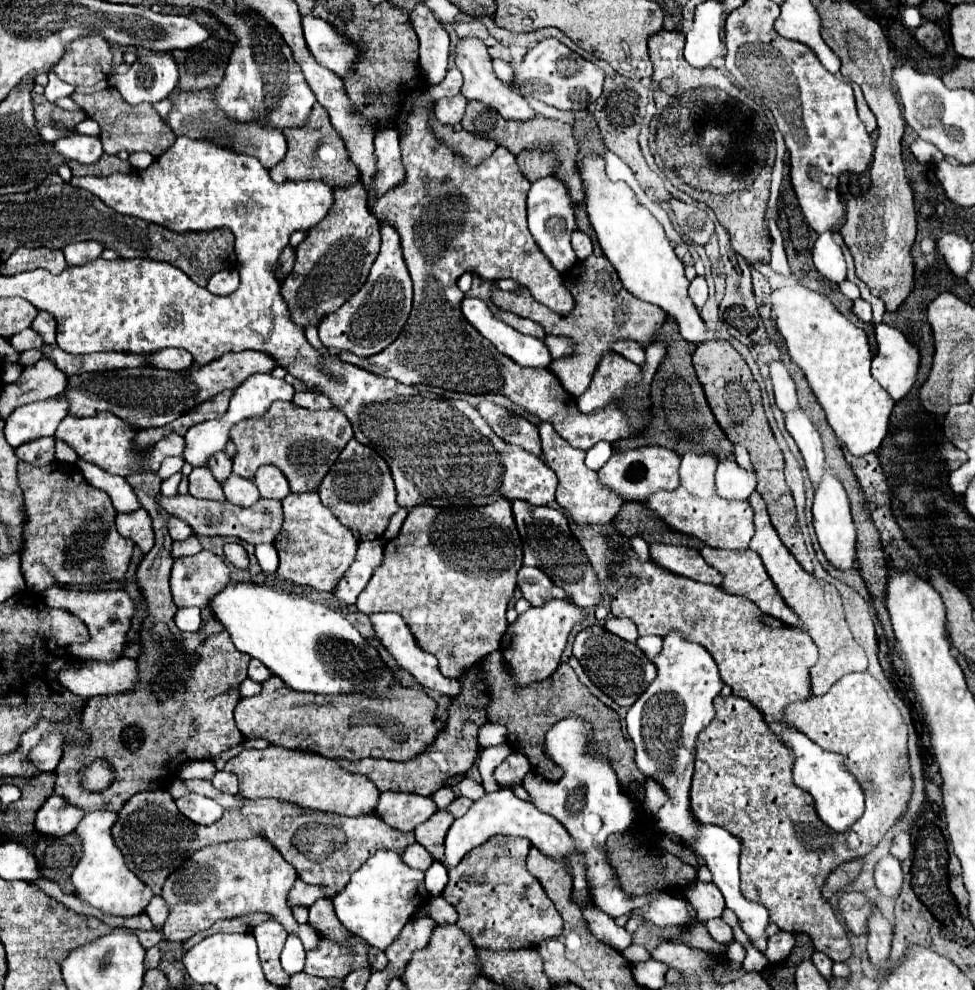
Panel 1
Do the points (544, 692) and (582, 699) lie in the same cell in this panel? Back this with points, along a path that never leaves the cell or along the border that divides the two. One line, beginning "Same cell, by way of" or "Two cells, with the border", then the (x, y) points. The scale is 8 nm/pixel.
Same cell, by way of (563, 694)

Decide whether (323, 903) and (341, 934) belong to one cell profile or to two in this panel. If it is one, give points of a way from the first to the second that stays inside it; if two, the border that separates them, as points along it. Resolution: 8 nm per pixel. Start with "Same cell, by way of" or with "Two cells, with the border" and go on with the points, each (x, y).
Same cell, by way of (329, 922)

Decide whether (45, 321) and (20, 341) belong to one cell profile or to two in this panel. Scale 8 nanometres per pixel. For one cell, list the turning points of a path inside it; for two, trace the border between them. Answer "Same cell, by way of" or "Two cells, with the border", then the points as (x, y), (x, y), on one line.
Two cells, with the border (31, 327), (36, 332), (38, 332), (40, 336), (42, 336), (45, 343)

